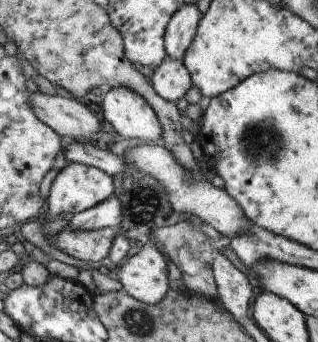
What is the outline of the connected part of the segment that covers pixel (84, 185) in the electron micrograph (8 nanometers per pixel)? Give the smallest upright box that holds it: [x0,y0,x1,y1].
[44,162,113,216]

